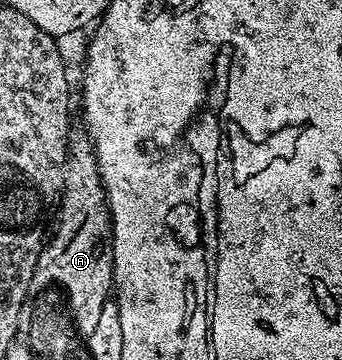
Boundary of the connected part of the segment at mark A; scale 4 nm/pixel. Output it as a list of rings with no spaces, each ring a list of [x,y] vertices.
[[[80,134],[68,145],[68,163],[64,165],[64,191],[58,201],[58,215],[40,250],[32,283],[37,289],[53,284],[64,291],[71,323],[76,325],[77,332],[84,338],[96,329],[102,306],[106,306],[113,295],[112,216],[108,213],[108,199],[104,197],[100,168],[96,165],[96,151],[87,135]]]

